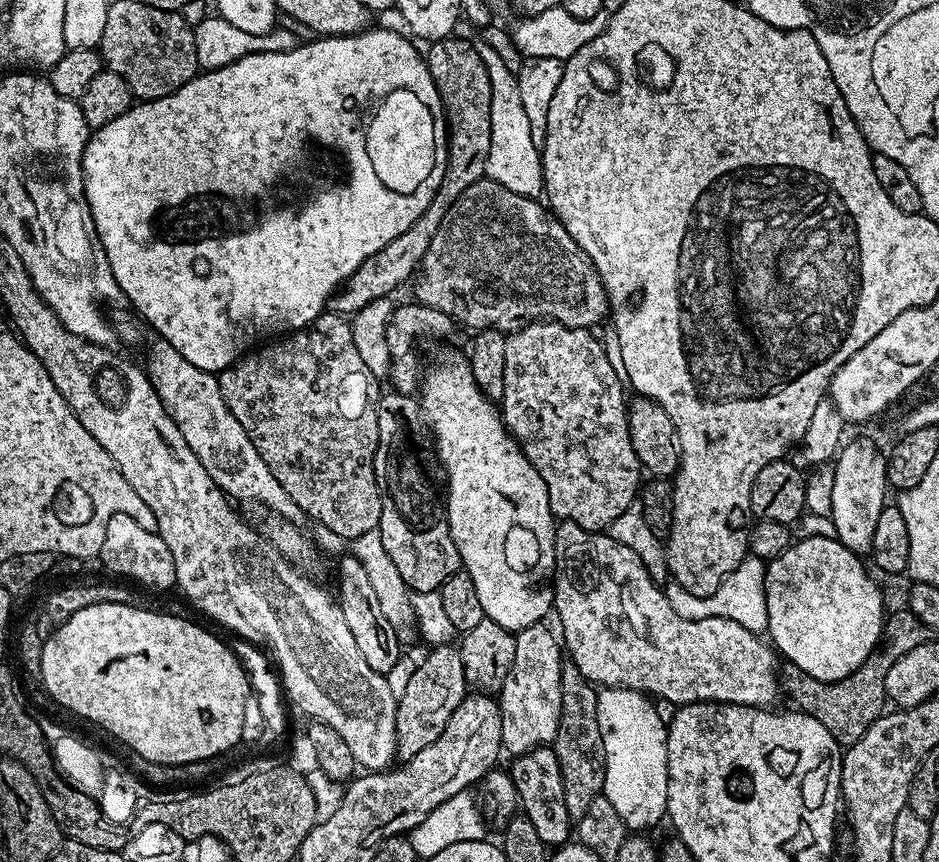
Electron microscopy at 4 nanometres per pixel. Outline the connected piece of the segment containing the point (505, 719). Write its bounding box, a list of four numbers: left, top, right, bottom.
[498,622,562,756]

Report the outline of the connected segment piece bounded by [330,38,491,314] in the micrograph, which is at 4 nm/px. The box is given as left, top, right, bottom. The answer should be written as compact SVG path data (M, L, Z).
M433 40L427 45L426 59L430 78L434 78L434 86L438 86L438 94L444 107L444 123L448 125L448 157L446 170L442 174L442 182L426 210L412 223L394 242L386 242L382 250L370 254L350 278L337 288L330 301L331 311L351 314L362 310L362 306L374 302L383 296L392 296L395 288L411 281L417 275L422 258L430 246L430 238L438 230L442 218L446 218L446 210L458 202L462 190L466 186L474 186L474 182L485 179L487 154L490 151L490 75L482 64L478 50L469 40Z

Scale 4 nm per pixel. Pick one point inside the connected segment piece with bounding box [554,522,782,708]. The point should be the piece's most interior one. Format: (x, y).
(619, 627)

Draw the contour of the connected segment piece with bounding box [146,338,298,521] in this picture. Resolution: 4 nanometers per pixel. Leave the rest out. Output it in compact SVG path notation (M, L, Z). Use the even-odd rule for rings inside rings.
M153 339L148 348L148 381L156 396L172 415L172 420L182 430L182 438L194 450L198 462L206 466L206 474L224 491L224 495L236 500L249 500L252 506L263 506L288 520L295 521L298 516L296 503L282 490L282 482L270 474L270 466L262 462L262 454L254 450L254 442L242 430L242 422L230 414L222 398L219 379L206 370L198 370L194 362L186 362L170 342Z

